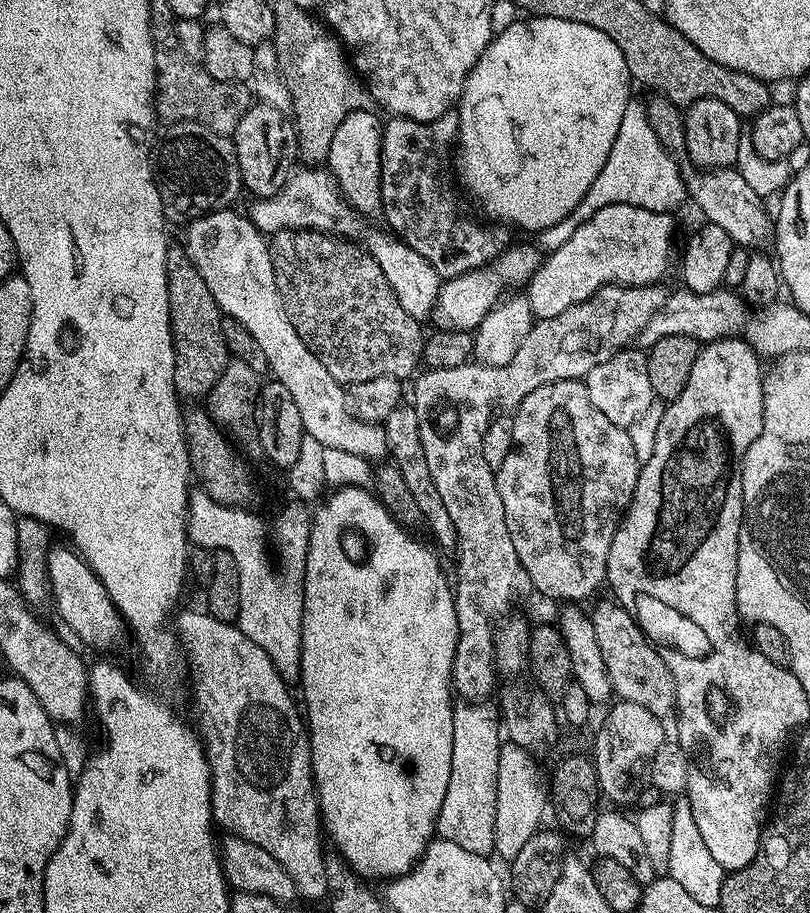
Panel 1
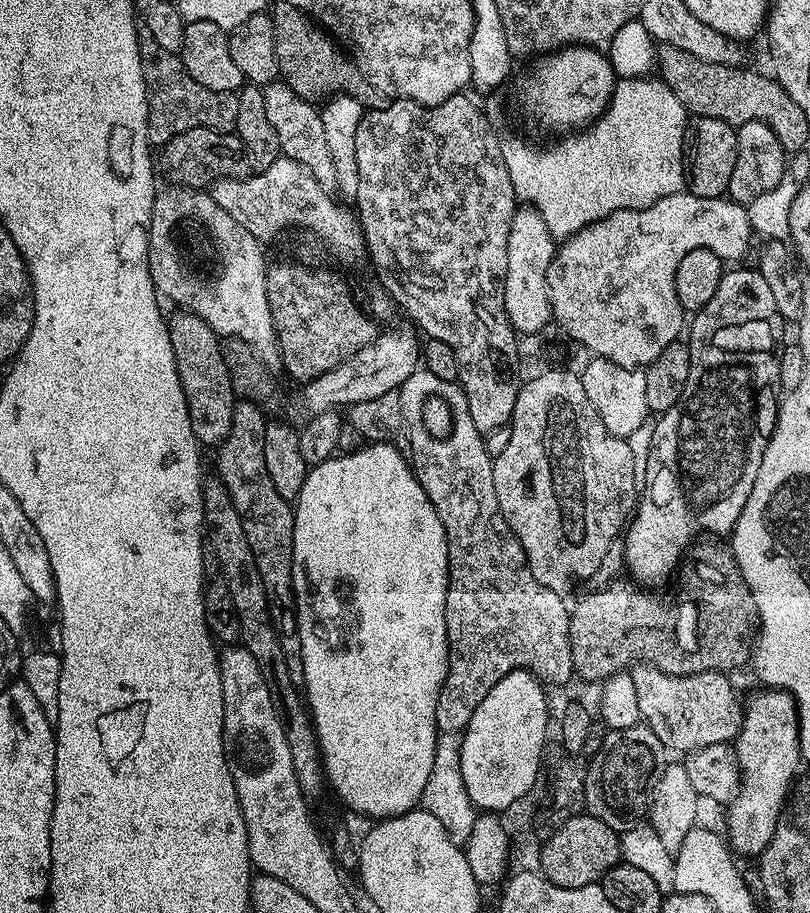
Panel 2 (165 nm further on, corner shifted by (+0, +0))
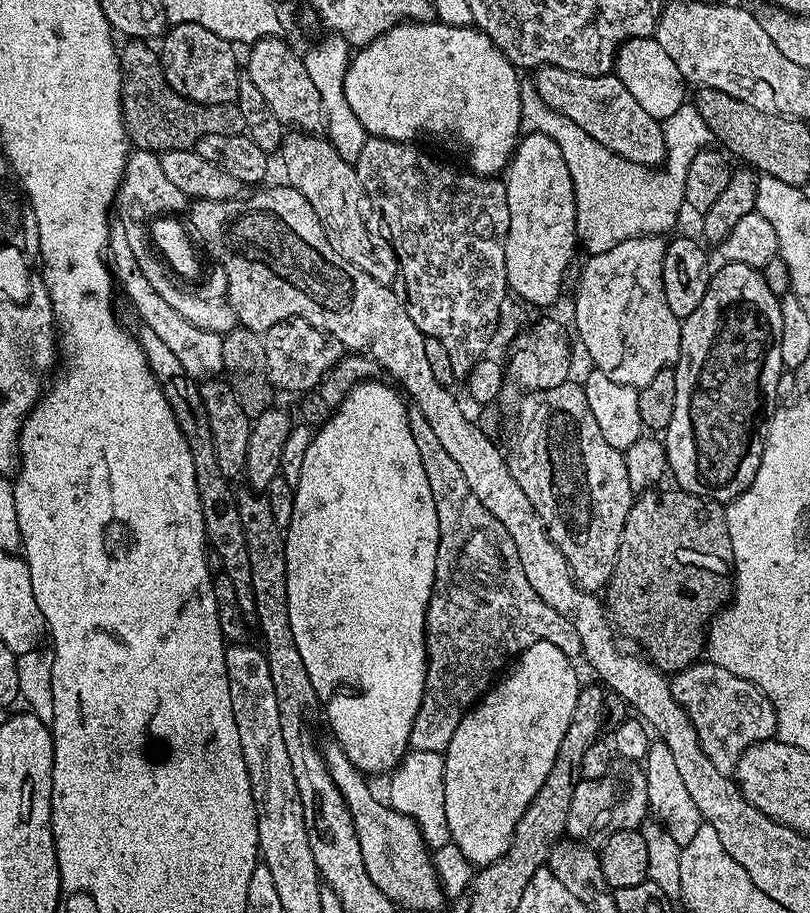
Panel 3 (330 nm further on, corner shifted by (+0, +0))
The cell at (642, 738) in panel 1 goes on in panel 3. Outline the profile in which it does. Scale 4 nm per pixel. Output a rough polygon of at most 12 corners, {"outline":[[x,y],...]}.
{"outline":[[643,767],[581,778],[567,835],[607,838],[649,819]]}

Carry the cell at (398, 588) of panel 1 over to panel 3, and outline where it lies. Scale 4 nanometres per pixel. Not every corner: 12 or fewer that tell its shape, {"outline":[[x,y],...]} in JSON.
{"outline":[[391,383],[294,485],[286,602],[335,743],[422,706],[438,510]]}

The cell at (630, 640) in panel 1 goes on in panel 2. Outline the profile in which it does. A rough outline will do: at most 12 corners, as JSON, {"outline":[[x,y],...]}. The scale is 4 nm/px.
{"outline":[[631,669],[640,719],[681,754],[735,741],[723,672]]}

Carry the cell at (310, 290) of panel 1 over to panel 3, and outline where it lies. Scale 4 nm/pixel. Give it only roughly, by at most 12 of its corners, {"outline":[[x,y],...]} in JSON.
{"outline":[[305,320],[263,333],[273,389],[303,394],[346,354]]}

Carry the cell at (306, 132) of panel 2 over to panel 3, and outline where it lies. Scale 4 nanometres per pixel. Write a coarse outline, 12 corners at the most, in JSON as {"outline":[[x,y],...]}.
{"outline":[[292,130],[278,156],[332,245],[395,285],[396,251],[355,167]]}

